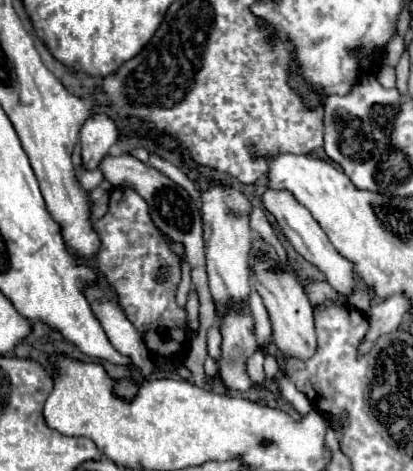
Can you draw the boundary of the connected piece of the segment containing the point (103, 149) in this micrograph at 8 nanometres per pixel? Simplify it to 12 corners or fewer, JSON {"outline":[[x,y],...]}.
{"outline":[[90,117],[80,129],[82,169],[98,169],[118,141],[114,121]]}

